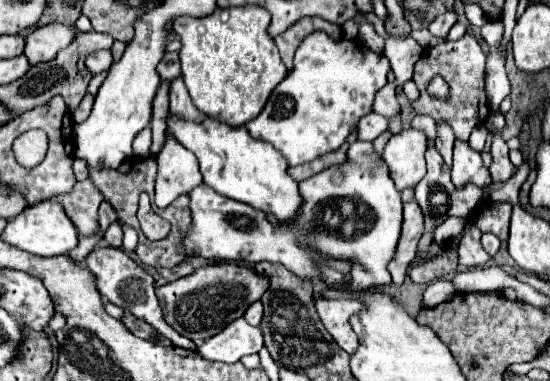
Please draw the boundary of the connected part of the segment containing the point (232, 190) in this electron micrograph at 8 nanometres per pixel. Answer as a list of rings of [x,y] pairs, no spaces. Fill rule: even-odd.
[[[169,116],[167,132],[171,132],[187,150],[197,156],[203,182],[215,192],[239,202],[247,202],[253,208],[261,208],[263,212],[273,212],[281,222],[291,220],[297,214],[301,196],[297,182],[287,174],[287,162],[269,142],[249,136],[245,126],[231,128],[213,118],[205,118],[201,124],[197,124]]]

